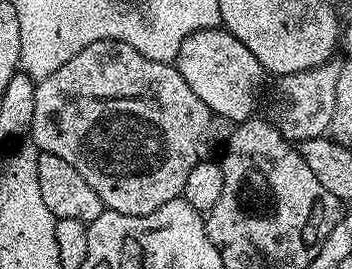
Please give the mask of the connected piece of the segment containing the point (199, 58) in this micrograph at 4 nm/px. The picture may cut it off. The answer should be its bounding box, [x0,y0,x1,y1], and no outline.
[177,27,265,125]

